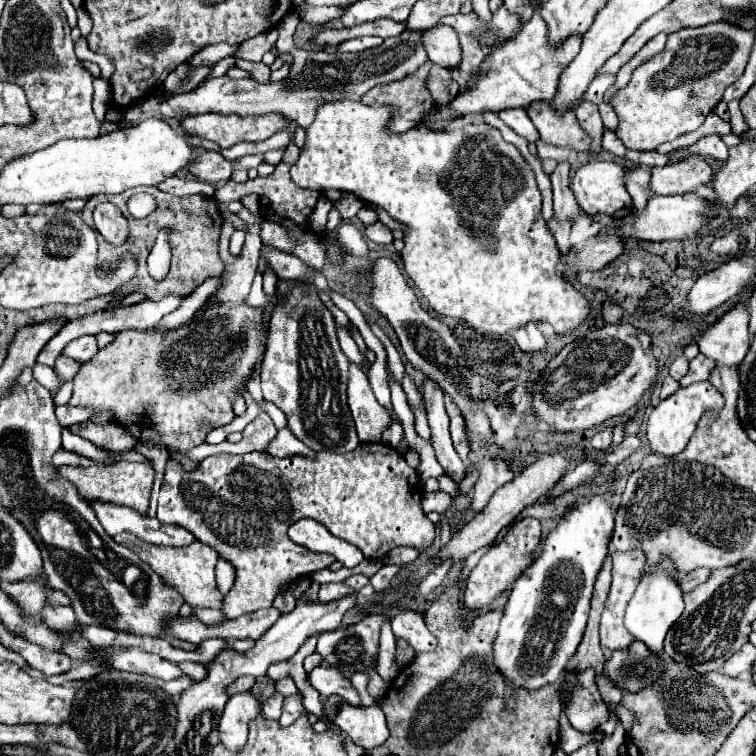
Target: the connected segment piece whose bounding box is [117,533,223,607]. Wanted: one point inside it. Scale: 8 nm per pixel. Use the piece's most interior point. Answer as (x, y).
(191, 569)

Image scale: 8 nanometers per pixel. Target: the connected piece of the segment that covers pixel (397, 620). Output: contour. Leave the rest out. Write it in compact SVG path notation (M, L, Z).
M401 611L391 619L395 637L405 639L415 651L433 651L437 647L435 637L425 627L425 621L419 613Z

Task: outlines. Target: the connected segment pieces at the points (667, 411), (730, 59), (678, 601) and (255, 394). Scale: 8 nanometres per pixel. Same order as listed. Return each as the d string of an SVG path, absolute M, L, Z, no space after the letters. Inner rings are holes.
M709 381L703 383L693 383L685 389L679 389L677 393L673 393L671 397L667 397L665 401L661 401L649 415L647 421L647 441L653 453L657 455L665 455L665 457L673 457L679 451L685 449L685 445L689 443L691 435L695 433L697 421L699 417L709 411L709 409L721 409L723 407L723 397L719 395L719 391L715 391L715 387L711 387Z
M731 23L683 27L667 35L665 49L641 63L627 87L609 99L619 117L617 137L629 149L655 151L661 143L695 131L721 101L723 91L743 75L751 51L753 31L739 31Z
M665 559L655 571L655 575L647 575L641 579L635 595L631 597L627 611L625 611L625 627L633 635L635 641L645 643L649 653L659 655L663 651L663 639L669 631L669 627L681 617L683 613L683 591L677 587L677 577L669 575L671 571L671 561Z
M262 358L259 359L255 366L254 374L247 381L246 387L251 393L251 397L255 401L263 401L263 395L261 395L261 385L260 385L260 372L261 372Z

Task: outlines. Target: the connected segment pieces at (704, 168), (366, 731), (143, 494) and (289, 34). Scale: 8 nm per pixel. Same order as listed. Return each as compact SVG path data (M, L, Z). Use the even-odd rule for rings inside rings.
M691 155L665 167L653 167L649 185L655 195L679 195L693 191L697 185L709 183L711 175L713 169L705 163L705 159Z
M331 695L325 701L323 713L335 727L347 733L365 751L379 747L389 737L385 715L377 705L351 707L349 703L343 703L337 695Z
M117 462L109 467L59 467L59 473L67 477L81 493L83 499L113 499L113 503L123 503L135 507L141 515L147 513L149 493L151 493L154 471L147 470L147 464L139 462Z
M295 11L287 13L279 25L279 39L275 43L277 49L287 49L293 55L293 67L285 81L279 83L267 83L261 85L255 79L229 79L229 77L217 77L195 91L177 95L171 91L167 101L161 103L161 115L185 119L187 115L197 113L235 113L235 115L265 115L265 113L283 113L289 119L293 119L301 127L309 127L315 119L315 109L323 103L331 103L337 99L353 99L359 101L369 89L375 85L391 83L403 79L403 75L409 75L417 71L425 61L427 53L423 49L421 37L427 29L415 29L415 31L403 31L397 37L385 39L379 47L367 49L361 53L313 53L313 51L301 51L293 43L293 33L299 23L299 17Z

